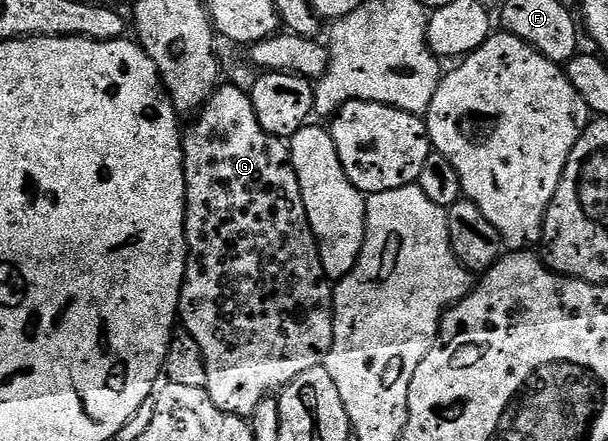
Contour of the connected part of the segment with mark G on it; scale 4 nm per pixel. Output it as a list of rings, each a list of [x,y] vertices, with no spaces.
[[[227,85],[217,86],[212,98],[200,108],[192,124],[187,124],[182,135],[184,144],[184,176],[186,177],[186,217],[184,232],[188,238],[188,264],[184,274],[184,284],[180,294],[179,322],[183,330],[198,341],[202,357],[206,357],[206,385],[210,401],[231,415],[251,417],[258,401],[269,398],[273,393],[287,387],[298,373],[306,369],[325,366],[334,341],[334,321],[332,320],[333,280],[324,274],[320,260],[320,246],[316,244],[316,234],[309,228],[298,177],[292,168],[292,153],[289,144],[277,135],[268,135],[254,113],[254,105],[249,92]]]

